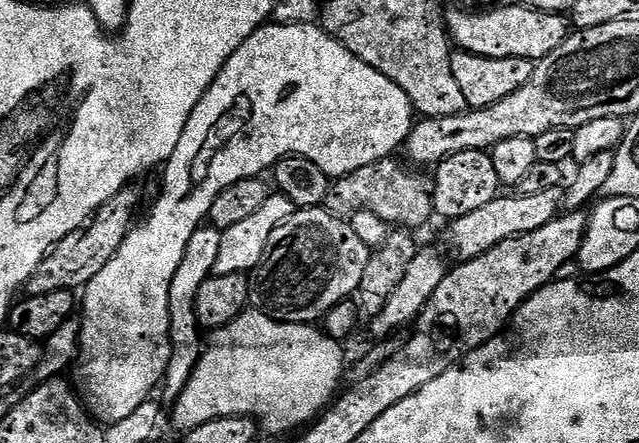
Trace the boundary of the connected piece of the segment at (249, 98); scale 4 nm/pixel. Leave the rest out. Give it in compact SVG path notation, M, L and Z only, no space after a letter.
M268 22L266 25L257 28L250 37L229 57L229 61L219 71L218 77L212 81L211 88L204 93L201 101L193 109L185 129L181 133L181 141L177 141L177 149L173 149L173 157L169 157L165 164L167 172L163 175L163 193L159 201L152 205L151 216L138 225L132 226L131 232L127 234L126 241L117 249L113 261L93 277L87 286L81 291L81 326L83 332L79 338L79 357L73 368L74 386L81 396L81 402L92 416L100 424L110 425L117 423L136 412L137 407L148 402L152 398L151 390L158 388L163 382L163 374L167 372L169 357L171 356L171 322L169 321L169 289L173 285L173 276L177 274L177 265L181 265L181 257L185 257L185 249L189 249L189 237L197 233L199 227L208 222L213 201L217 201L219 194L229 185L233 185L242 179L254 179L270 172L276 163L286 159L288 155L300 155L317 165L327 175L338 177L348 175L357 169L365 169L365 165L373 165L377 161L386 159L396 154L395 150L402 148L407 142L407 134L411 132L413 126L413 104L411 98L404 93L401 88L389 77L385 77L377 69L365 65L345 45L341 45L323 30L322 26L313 23L302 23L301 25L285 25L284 23Z

